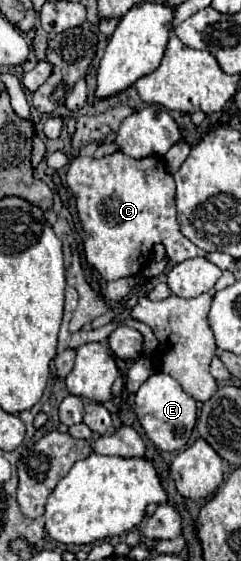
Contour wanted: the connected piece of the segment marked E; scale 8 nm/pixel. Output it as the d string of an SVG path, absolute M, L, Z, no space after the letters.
M164 372L152 374L136 392L136 416L146 432L146 436L154 442L156 448L164 452L176 452L186 448L190 434L196 426L196 400L182 390L182 386Z

